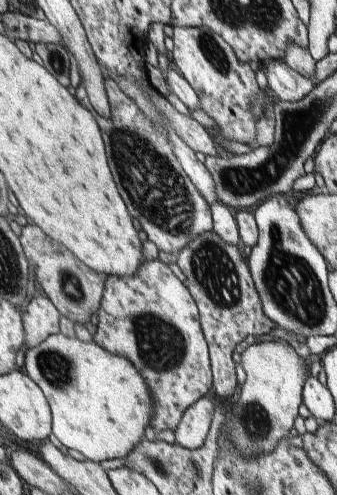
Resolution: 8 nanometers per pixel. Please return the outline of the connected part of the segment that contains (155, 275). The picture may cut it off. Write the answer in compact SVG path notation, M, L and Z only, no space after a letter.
M144 260L134 275L107 277L102 303L98 311L98 324L93 341L107 352L128 358L147 381L154 395L154 419L150 426L158 433L164 429L173 432L182 422L183 415L200 398L208 395L214 388L214 375L211 371L211 357L208 357L208 345L200 329L201 317L198 317L198 304L184 283L170 270L170 267L158 260Z

